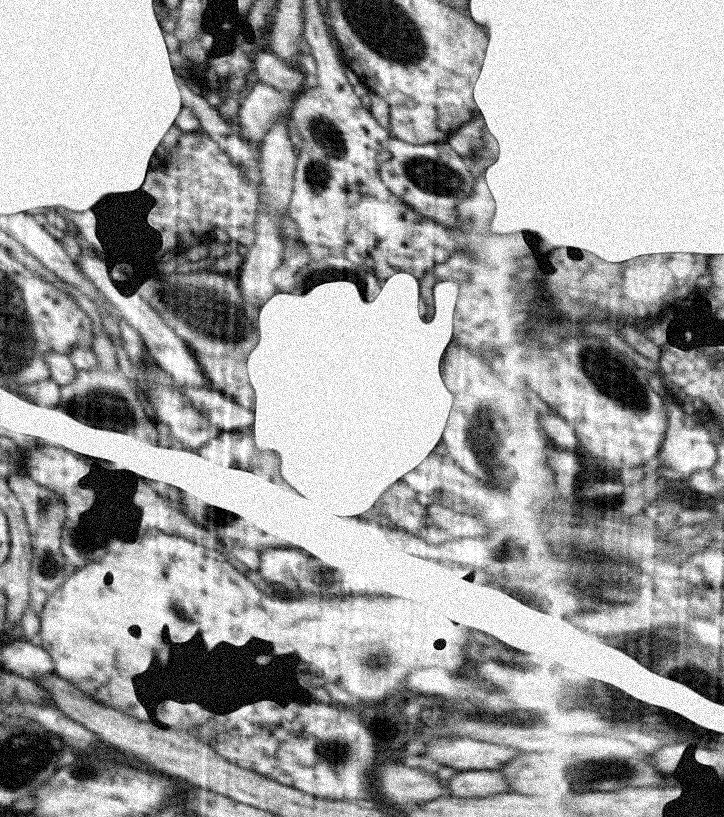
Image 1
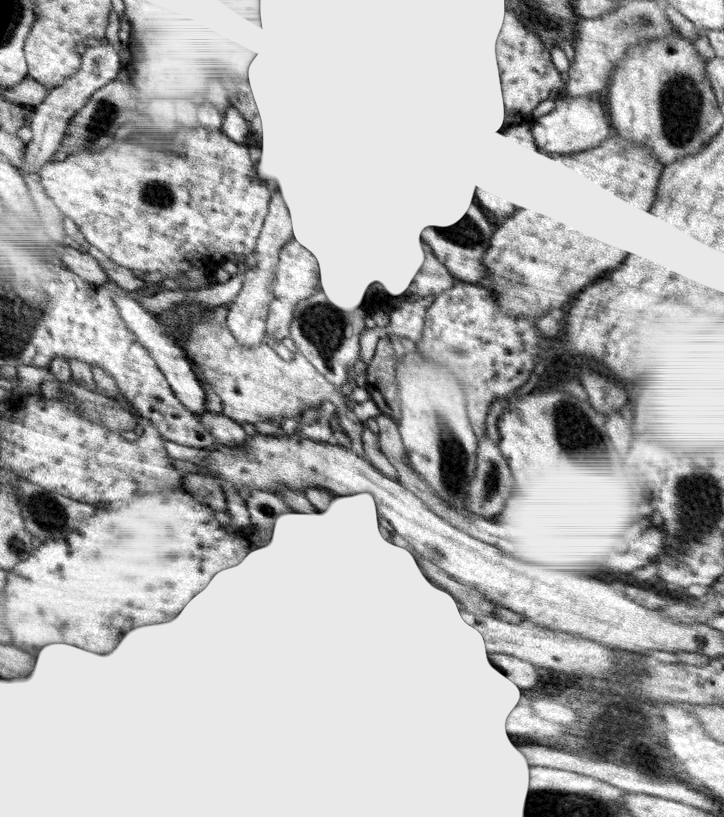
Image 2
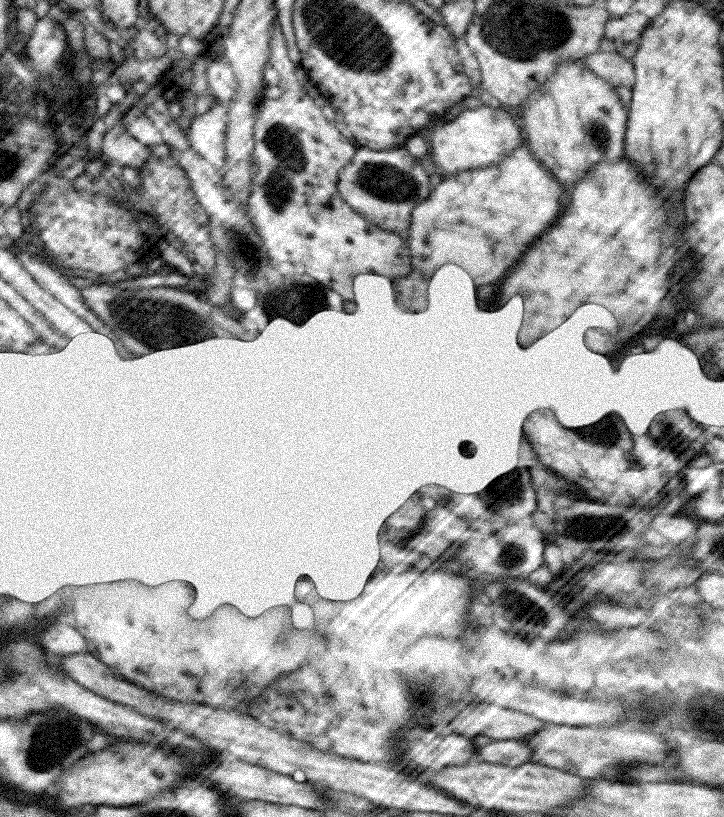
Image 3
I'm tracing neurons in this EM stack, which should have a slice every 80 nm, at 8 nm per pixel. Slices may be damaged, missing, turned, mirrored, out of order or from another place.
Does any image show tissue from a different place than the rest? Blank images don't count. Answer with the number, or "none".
none

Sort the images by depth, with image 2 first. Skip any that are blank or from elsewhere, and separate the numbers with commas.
2, 1, 3

